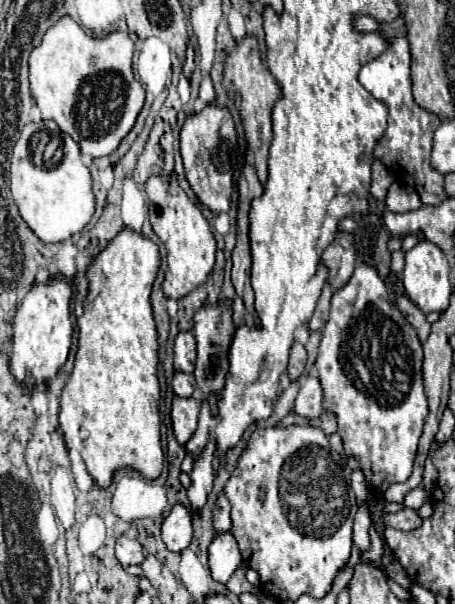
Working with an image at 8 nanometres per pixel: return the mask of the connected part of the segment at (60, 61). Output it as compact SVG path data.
M69 16L61 18L47 30L41 46L35 48L29 58L31 94L41 110L43 120L55 120L61 132L69 134L81 146L83 154L93 158L113 154L121 140L131 132L145 102L145 92L131 72L131 58L133 42L125 32L111 32L105 38L91 38L75 20Z

